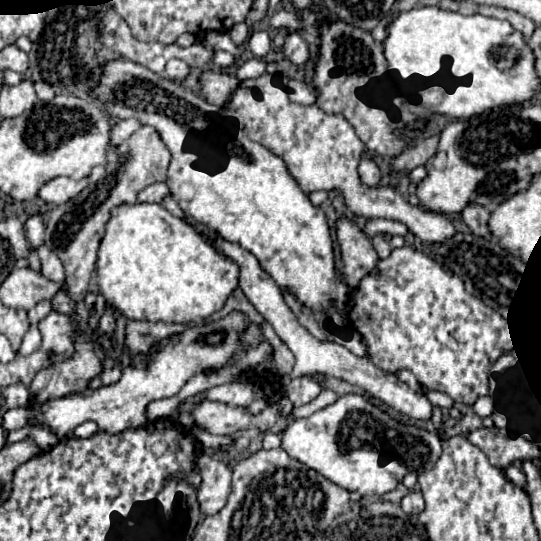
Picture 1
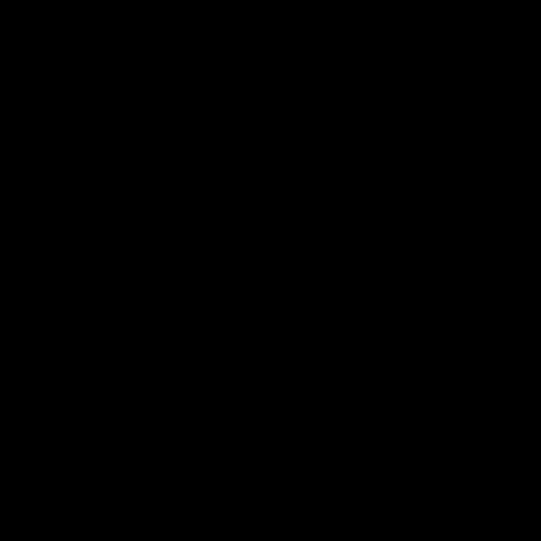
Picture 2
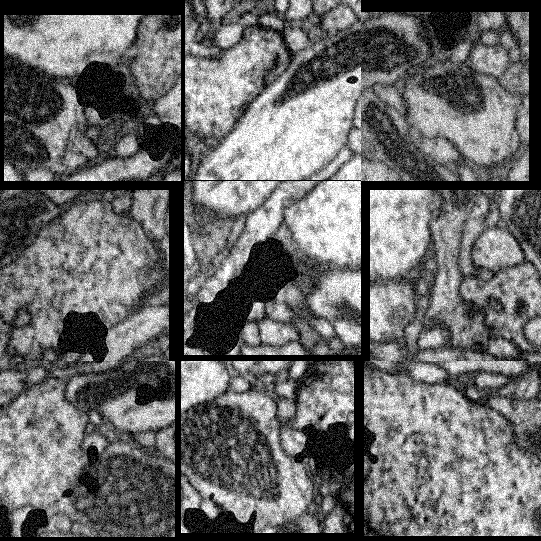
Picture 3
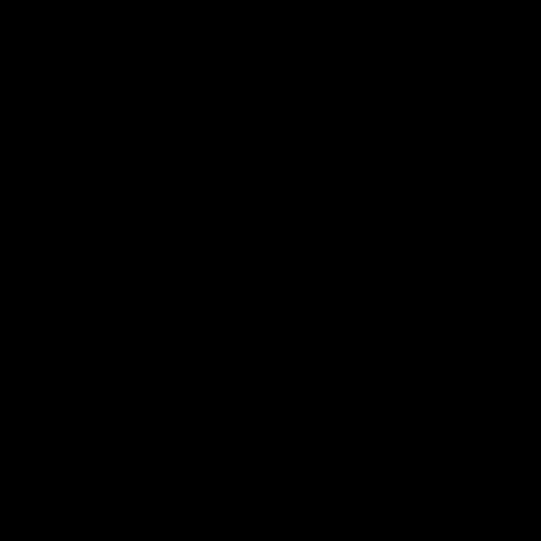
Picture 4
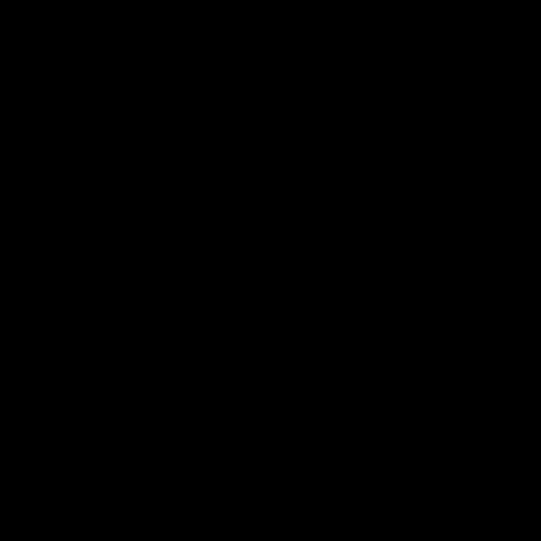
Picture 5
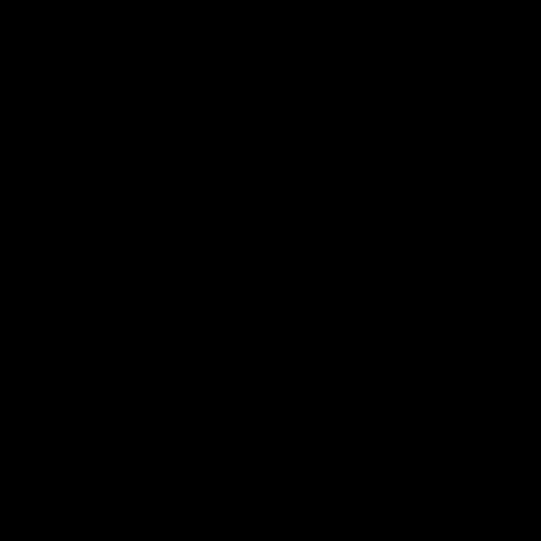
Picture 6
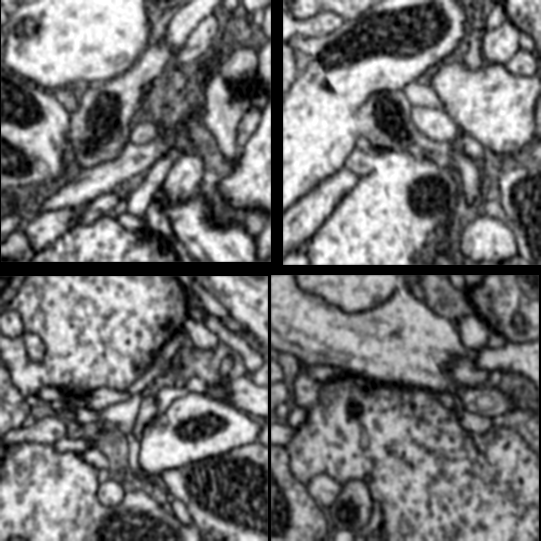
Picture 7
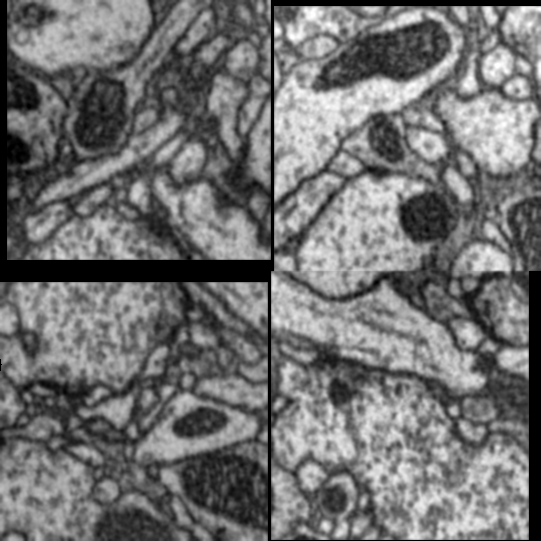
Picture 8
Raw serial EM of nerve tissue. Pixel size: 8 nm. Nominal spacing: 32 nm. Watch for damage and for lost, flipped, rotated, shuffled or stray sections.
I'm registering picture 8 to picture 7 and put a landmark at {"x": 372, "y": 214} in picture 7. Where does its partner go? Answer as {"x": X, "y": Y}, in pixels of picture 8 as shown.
{"x": 358, "y": 215}

